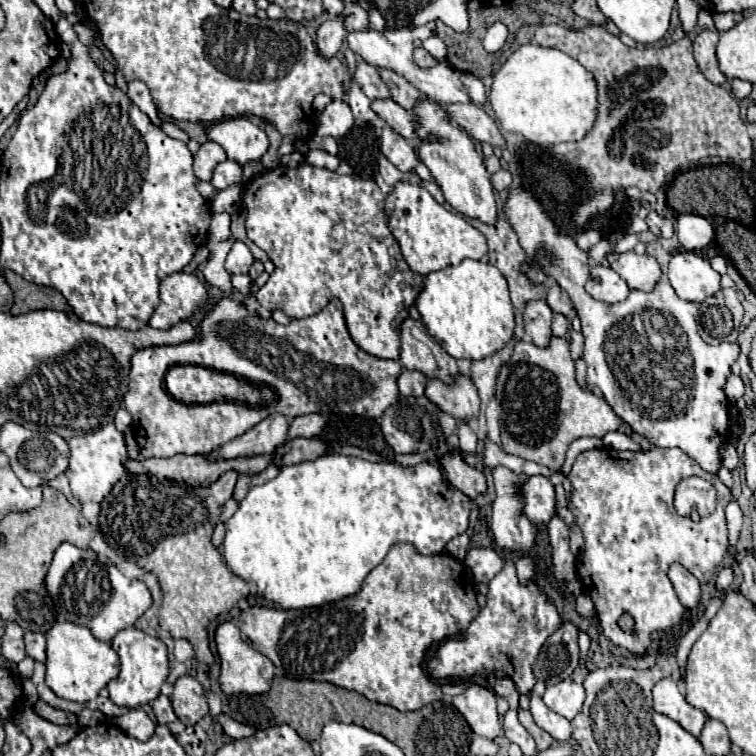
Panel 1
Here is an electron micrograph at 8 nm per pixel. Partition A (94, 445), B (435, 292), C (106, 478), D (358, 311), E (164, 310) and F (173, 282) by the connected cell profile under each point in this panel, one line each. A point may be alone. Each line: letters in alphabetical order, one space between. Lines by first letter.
A C
B
D
E F

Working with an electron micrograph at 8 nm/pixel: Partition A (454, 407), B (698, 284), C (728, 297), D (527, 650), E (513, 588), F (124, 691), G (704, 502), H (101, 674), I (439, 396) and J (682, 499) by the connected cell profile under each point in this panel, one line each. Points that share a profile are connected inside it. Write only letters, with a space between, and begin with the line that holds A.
A I
B
C
D E
F
G J
H

